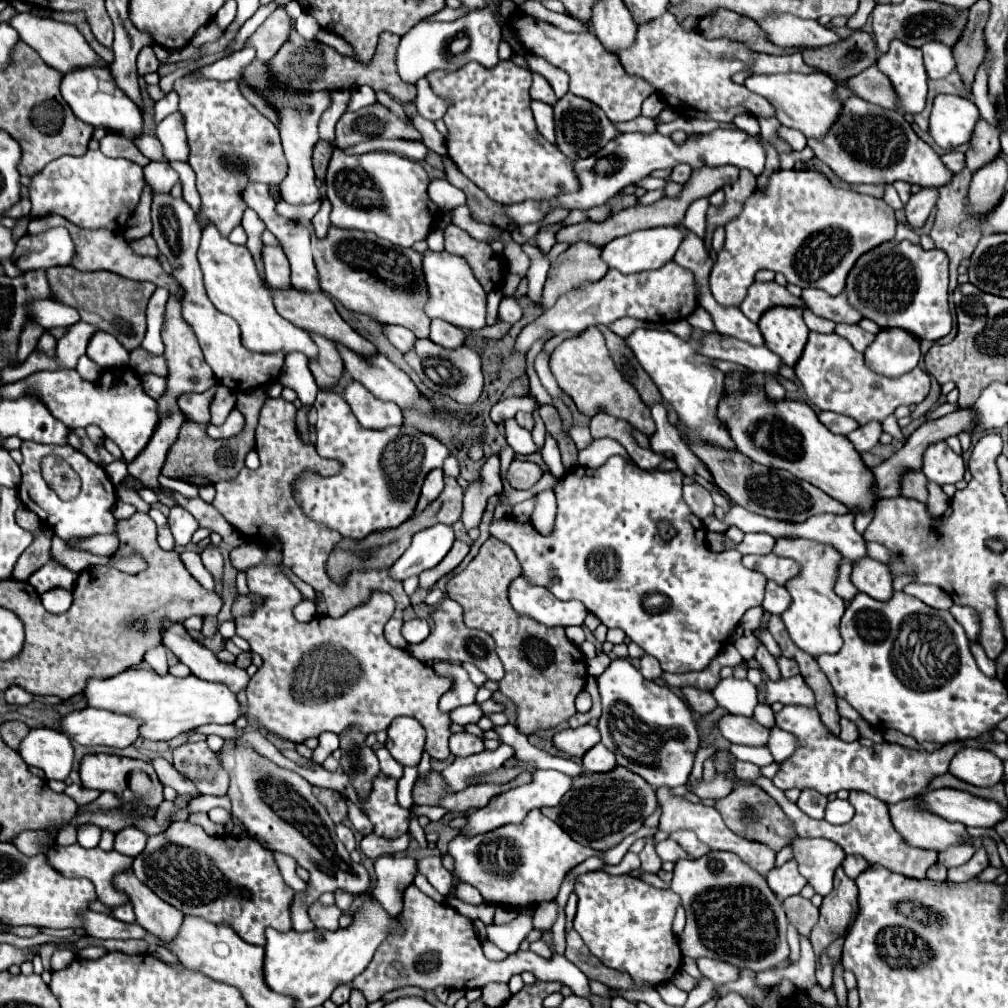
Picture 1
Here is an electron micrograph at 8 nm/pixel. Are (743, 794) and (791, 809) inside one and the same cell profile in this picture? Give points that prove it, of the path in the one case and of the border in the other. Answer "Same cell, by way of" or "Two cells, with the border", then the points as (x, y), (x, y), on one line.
Two cells, with the border (753, 782), (764, 791), (767, 791), (768, 795), (782, 807), (782, 811), (794, 822), (798, 838)

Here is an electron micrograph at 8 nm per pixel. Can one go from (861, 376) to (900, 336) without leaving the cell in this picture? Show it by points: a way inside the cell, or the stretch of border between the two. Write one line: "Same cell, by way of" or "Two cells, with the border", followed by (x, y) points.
Two cells, with the border (863, 352), (865, 366), (868, 366), (878, 375), (901, 377), (904, 373), (909, 373), (918, 366)

